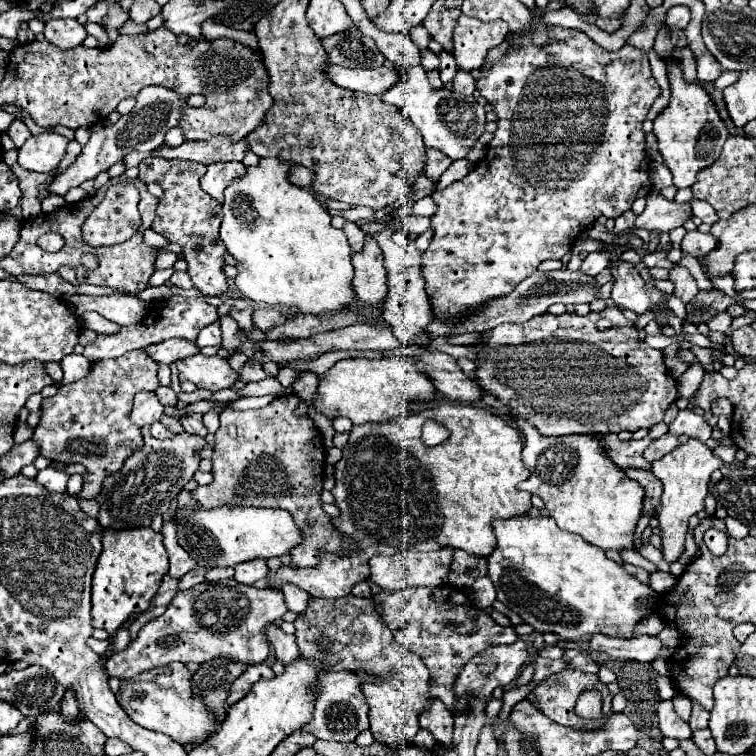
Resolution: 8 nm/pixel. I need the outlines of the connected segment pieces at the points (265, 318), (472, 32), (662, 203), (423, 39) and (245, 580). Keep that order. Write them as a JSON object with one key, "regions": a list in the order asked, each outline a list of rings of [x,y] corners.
{"regions":[[[[271,306],[259,308],[259,310],[253,312],[253,322],[255,322],[255,326],[257,326],[259,330],[263,330],[263,332],[271,332],[275,326],[285,324],[289,318],[291,318],[291,314],[279,312],[279,310],[271,308]]],[[[459,16],[453,32],[453,56],[459,70],[471,72],[481,68],[487,50],[501,44],[507,32],[505,22],[481,22],[477,18]]],[[[649,194],[647,208],[643,210],[643,214],[635,216],[633,228],[647,232],[669,232],[681,226],[687,218],[691,218],[689,204],[677,204],[665,200],[661,194]]],[[[419,24],[419,26],[415,26],[415,28],[411,30],[411,38],[413,38],[413,42],[415,42],[419,48],[427,48],[427,44],[431,42],[431,36],[429,36],[429,32],[425,30],[423,24]]],[[[249,560],[245,564],[235,566],[235,580],[241,584],[255,584],[257,580],[265,578],[267,572],[269,568],[265,560]]]]}

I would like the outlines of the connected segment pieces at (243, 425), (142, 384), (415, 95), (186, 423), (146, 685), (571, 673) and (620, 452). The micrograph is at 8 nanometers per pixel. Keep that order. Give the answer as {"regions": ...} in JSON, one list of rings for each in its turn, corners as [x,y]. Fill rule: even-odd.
{"regions":[[[[285,394],[275,398],[269,406],[259,410],[223,410],[221,412],[221,426],[215,432],[215,448],[213,448],[213,482],[207,486],[197,486],[191,494],[201,510],[213,510],[219,506],[255,506],[255,508],[283,508],[287,510],[299,530],[303,532],[303,542],[291,550],[293,566],[297,568],[315,568],[319,564],[321,552],[331,554],[345,554],[355,548],[353,540],[345,540],[341,532],[333,526],[331,518],[321,508],[321,492],[323,492],[323,472],[325,472],[325,458],[317,458],[317,450],[323,450],[319,444],[319,430],[309,416],[295,414],[301,398],[297,394]]],[[[131,350],[119,358],[93,362],[85,378],[61,386],[51,398],[43,398],[41,420],[31,440],[37,444],[39,454],[51,462],[81,464],[87,470],[77,498],[95,498],[101,492],[103,480],[119,472],[121,464],[143,446],[141,428],[129,420],[133,396],[157,386],[157,362],[143,350]]],[[[413,66],[413,68],[401,68],[397,70],[403,72],[403,78],[395,82],[387,92],[381,94],[381,100],[387,104],[397,106],[403,110],[413,126],[423,134],[423,142],[427,148],[437,148],[445,152],[451,160],[465,158],[471,146],[477,142],[481,132],[485,132],[485,110],[483,106],[477,104],[473,96],[461,98],[453,94],[447,88],[435,90],[429,80],[427,80],[427,70],[423,66]]],[[[193,414],[193,416],[189,416],[189,418],[185,418],[183,422],[183,428],[185,428],[185,432],[187,434],[193,434],[193,436],[207,436],[207,428],[203,426],[203,422],[201,422],[201,414]]],[[[173,662],[165,668],[153,668],[149,672],[143,672],[141,676],[135,678],[133,682],[127,682],[127,696],[123,696],[123,688],[117,694],[117,700],[121,704],[121,708],[129,714],[129,718],[133,722],[137,722],[139,726],[145,726],[147,730],[153,732],[161,732],[171,736],[175,742],[179,744],[199,744],[203,742],[211,732],[215,732],[215,718],[213,714],[205,708],[205,704],[201,704],[201,698],[193,696],[191,692],[191,672],[185,664],[181,662]]],[[[563,670],[555,676],[551,676],[549,680],[541,682],[537,688],[533,688],[531,694],[527,696],[527,700],[533,702],[535,706],[539,706],[545,716],[549,716],[551,720],[555,720],[561,726],[573,726],[573,728],[591,726],[593,728],[593,724],[577,720],[577,716],[573,712],[573,706],[575,706],[579,694],[585,690],[601,692],[603,708],[605,708],[605,712],[611,712],[613,696],[609,694],[607,686],[595,674],[587,674],[587,672],[579,672],[579,670]]],[[[615,434],[601,436],[601,442],[609,448],[609,456],[613,456],[613,462],[621,468],[641,468],[641,470],[651,470],[651,464],[645,462],[643,450],[649,446],[651,438],[643,440],[629,440],[629,442],[619,442]]]]}

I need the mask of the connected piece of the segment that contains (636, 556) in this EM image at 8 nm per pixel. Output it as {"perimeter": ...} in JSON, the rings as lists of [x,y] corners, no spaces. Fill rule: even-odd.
{"perimeter":[[[625,548],[625,550],[621,550],[619,554],[621,554],[621,560],[623,560],[623,562],[629,562],[629,564],[635,564],[635,566],[641,566],[641,568],[645,568],[647,572],[657,570],[655,564],[651,564],[649,560],[645,560],[645,558],[643,558],[639,552],[635,552],[635,550]]]}

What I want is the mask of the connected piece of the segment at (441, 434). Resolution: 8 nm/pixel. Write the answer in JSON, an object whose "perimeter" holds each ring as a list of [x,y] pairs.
{"perimeter":[[[425,420],[423,434],[421,434],[421,442],[423,444],[435,446],[435,444],[441,444],[441,440],[445,440],[445,438],[447,438],[447,428],[445,426],[441,426],[435,420]]]}

